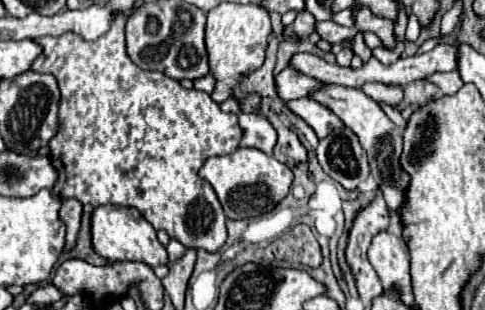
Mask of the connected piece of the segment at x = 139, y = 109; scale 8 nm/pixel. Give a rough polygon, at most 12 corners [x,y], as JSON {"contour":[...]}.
{"contour":[[37,40],[61,90],[53,192],[137,208],[217,252],[227,218],[197,172],[237,114],[125,50]]}

